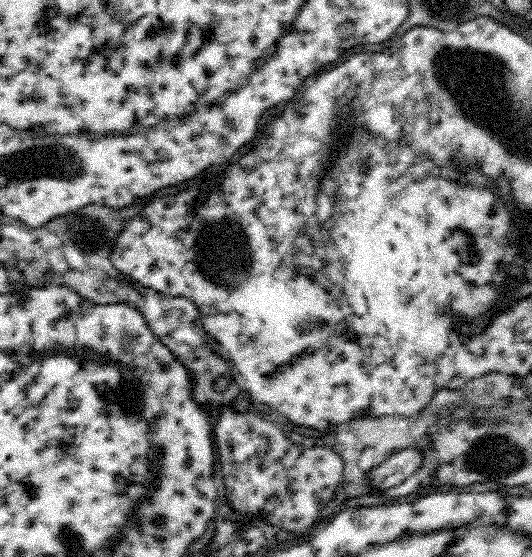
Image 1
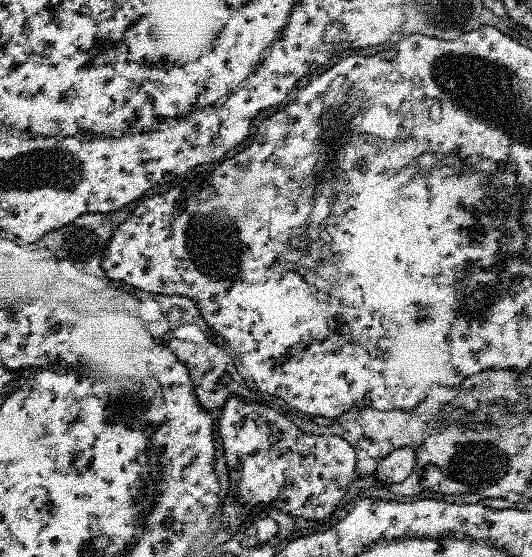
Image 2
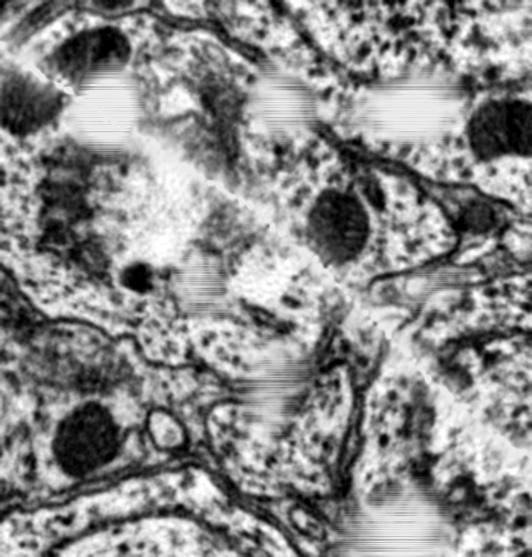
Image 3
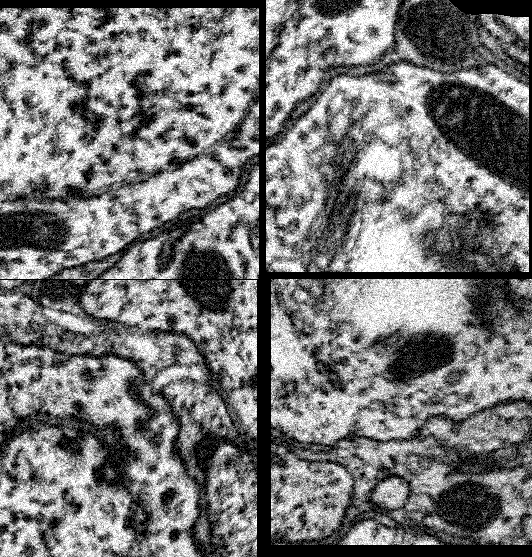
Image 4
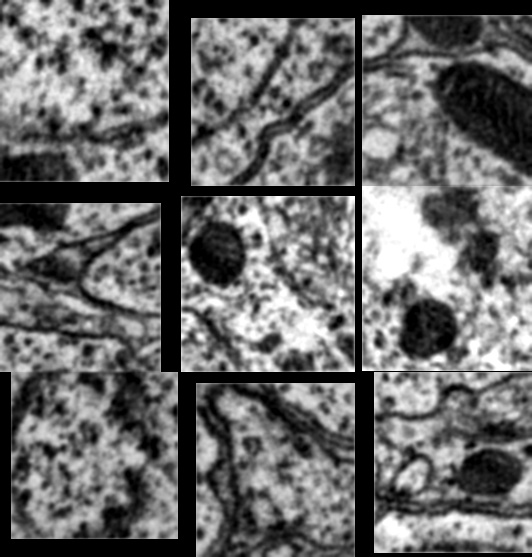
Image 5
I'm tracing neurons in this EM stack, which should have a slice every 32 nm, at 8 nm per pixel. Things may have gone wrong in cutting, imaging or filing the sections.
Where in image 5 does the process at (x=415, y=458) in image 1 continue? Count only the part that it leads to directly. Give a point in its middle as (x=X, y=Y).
(x=413, y=478)

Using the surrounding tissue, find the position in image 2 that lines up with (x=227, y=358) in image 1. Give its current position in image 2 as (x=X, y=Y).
(x=231, y=353)

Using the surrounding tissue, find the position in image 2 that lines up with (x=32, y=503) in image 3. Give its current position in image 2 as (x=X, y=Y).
(x=523, y=507)

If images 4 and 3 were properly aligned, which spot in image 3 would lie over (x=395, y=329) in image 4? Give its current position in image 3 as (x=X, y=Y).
(x=156, y=253)

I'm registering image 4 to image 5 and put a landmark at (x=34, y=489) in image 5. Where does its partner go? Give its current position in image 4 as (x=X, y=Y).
(x=11, y=556)

